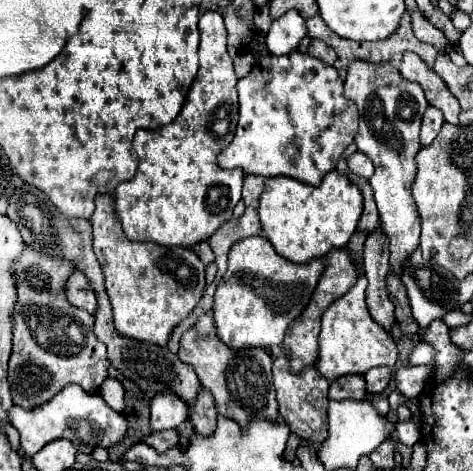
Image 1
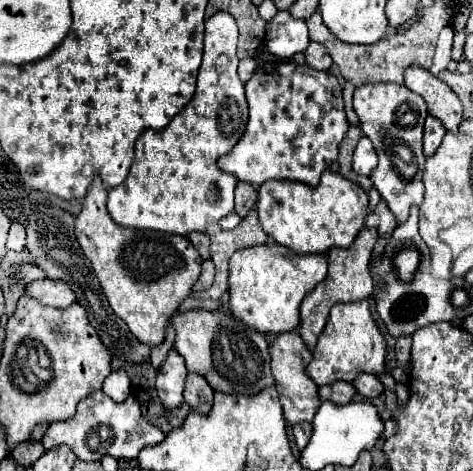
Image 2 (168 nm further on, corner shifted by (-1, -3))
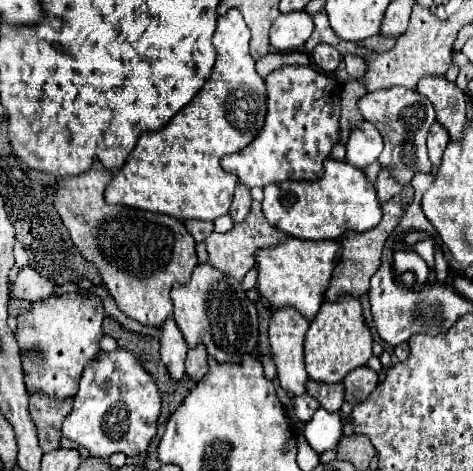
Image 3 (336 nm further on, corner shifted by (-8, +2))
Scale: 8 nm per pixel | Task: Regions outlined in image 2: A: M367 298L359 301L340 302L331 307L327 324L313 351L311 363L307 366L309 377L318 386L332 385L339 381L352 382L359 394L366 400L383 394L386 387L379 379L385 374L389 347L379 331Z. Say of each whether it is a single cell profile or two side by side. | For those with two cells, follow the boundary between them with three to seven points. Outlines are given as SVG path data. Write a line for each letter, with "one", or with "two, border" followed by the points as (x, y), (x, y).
A: two, border (378, 376), (370, 372), (362, 372), (352, 382)

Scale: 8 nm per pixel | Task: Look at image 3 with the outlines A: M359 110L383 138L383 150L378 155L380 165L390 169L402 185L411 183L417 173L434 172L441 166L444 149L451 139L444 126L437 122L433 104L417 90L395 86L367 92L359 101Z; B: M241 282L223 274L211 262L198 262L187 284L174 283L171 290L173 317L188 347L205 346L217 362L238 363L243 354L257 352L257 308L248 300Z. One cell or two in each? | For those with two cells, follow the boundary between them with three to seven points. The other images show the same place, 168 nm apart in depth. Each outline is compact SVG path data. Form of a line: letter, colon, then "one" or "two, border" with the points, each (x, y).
A: two, border (436, 122), (429, 128), (426, 135), (426, 153), (434, 169)
B: one

